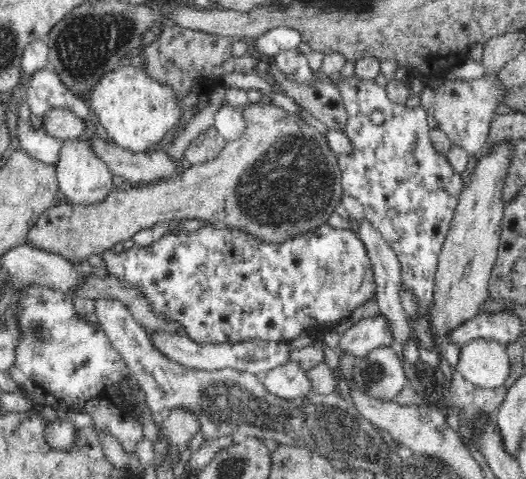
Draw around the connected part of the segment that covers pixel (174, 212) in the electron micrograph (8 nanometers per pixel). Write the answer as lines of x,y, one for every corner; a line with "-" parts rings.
269,101
248,104
242,109
245,132
237,139
227,141
225,148
214,160
192,166
185,164
182,171
168,180
114,188
102,202
92,205
57,202
39,216
39,221
28,233
26,243
62,255
77,265
91,254
112,249
117,242
123,243
136,232
152,228
158,222
204,220
225,227
234,226
251,234
256,240
273,245
280,245
291,238
310,233
312,229
318,229
327,222
343,196
337,156
328,147
325,136
311,125
302,123
297,114
288,113

